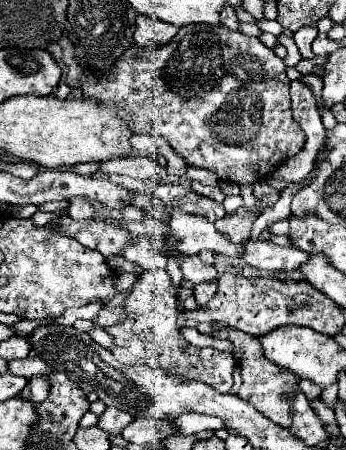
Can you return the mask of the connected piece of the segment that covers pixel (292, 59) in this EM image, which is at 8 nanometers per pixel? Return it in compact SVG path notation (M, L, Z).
M278 35L278 43L284 45L286 51L288 51L286 57L284 57L284 65L286 65L286 67L296 67L302 57L300 57L300 51L298 51L296 43L292 41L292 37L288 37L288 35Z

